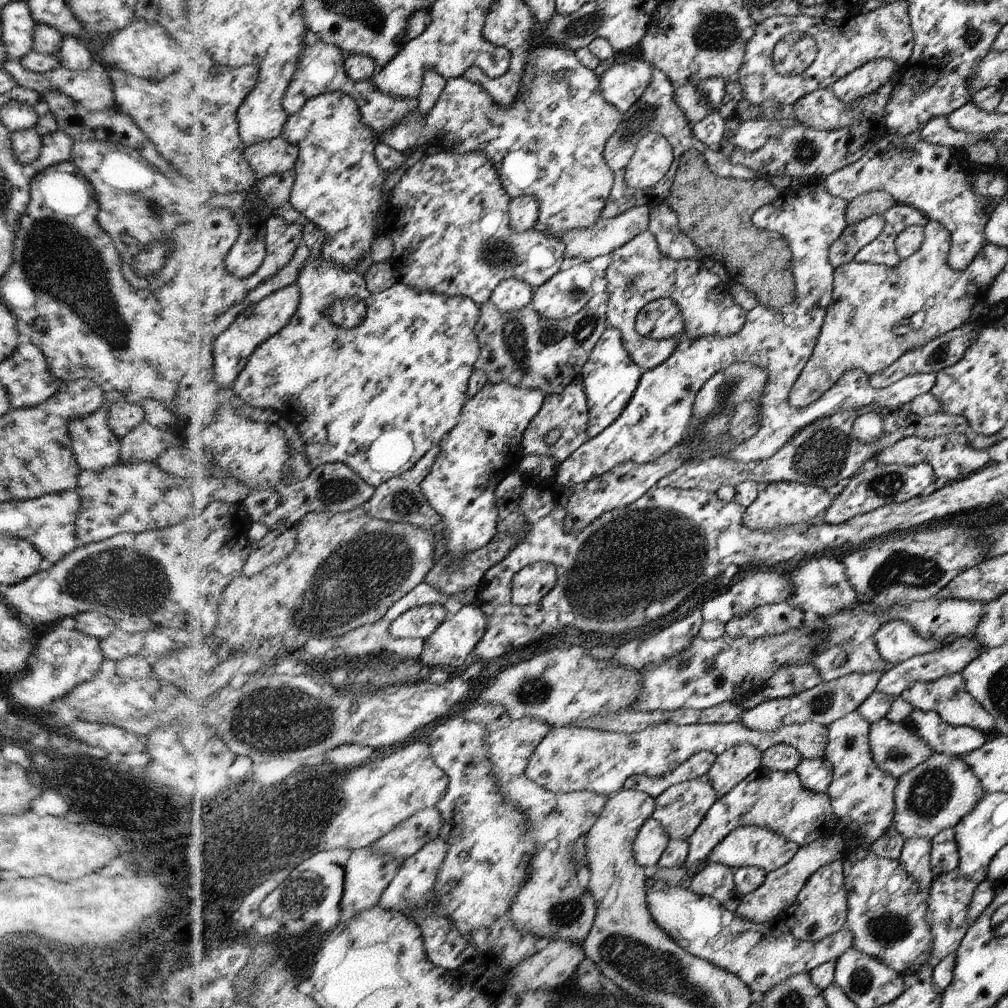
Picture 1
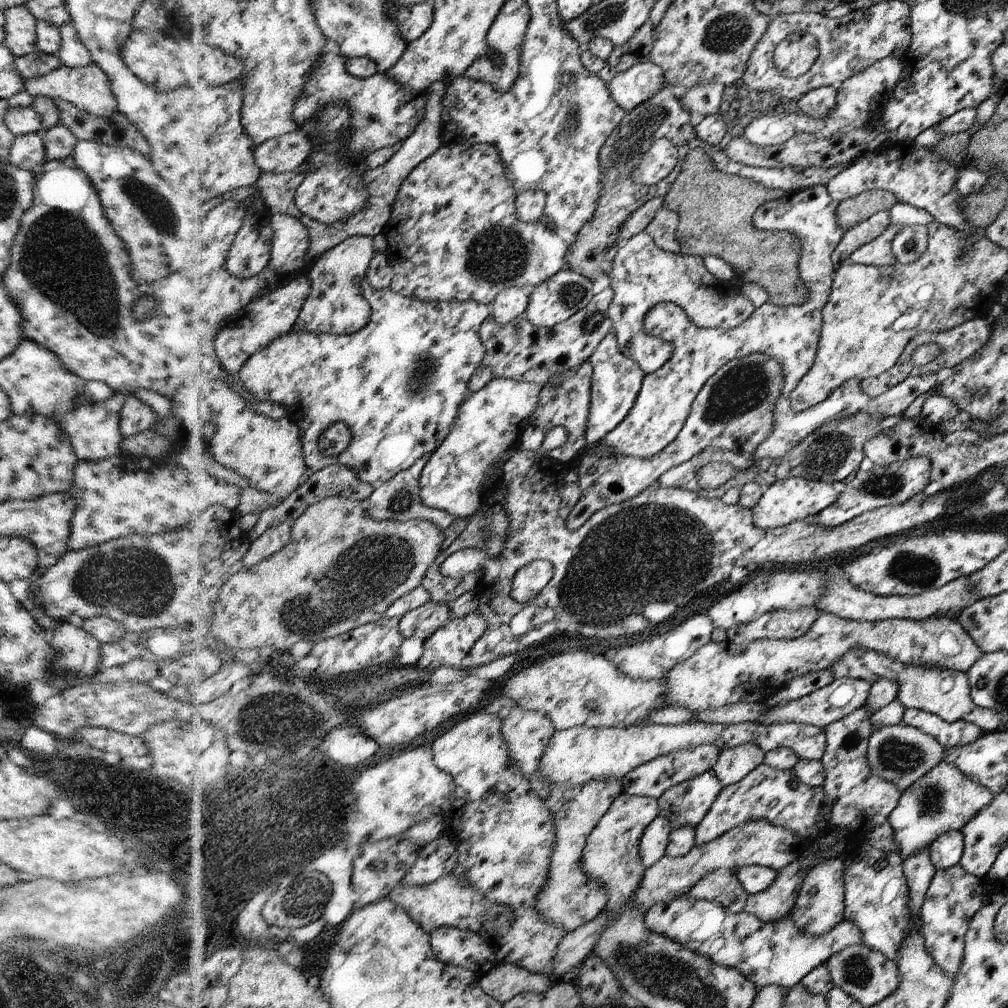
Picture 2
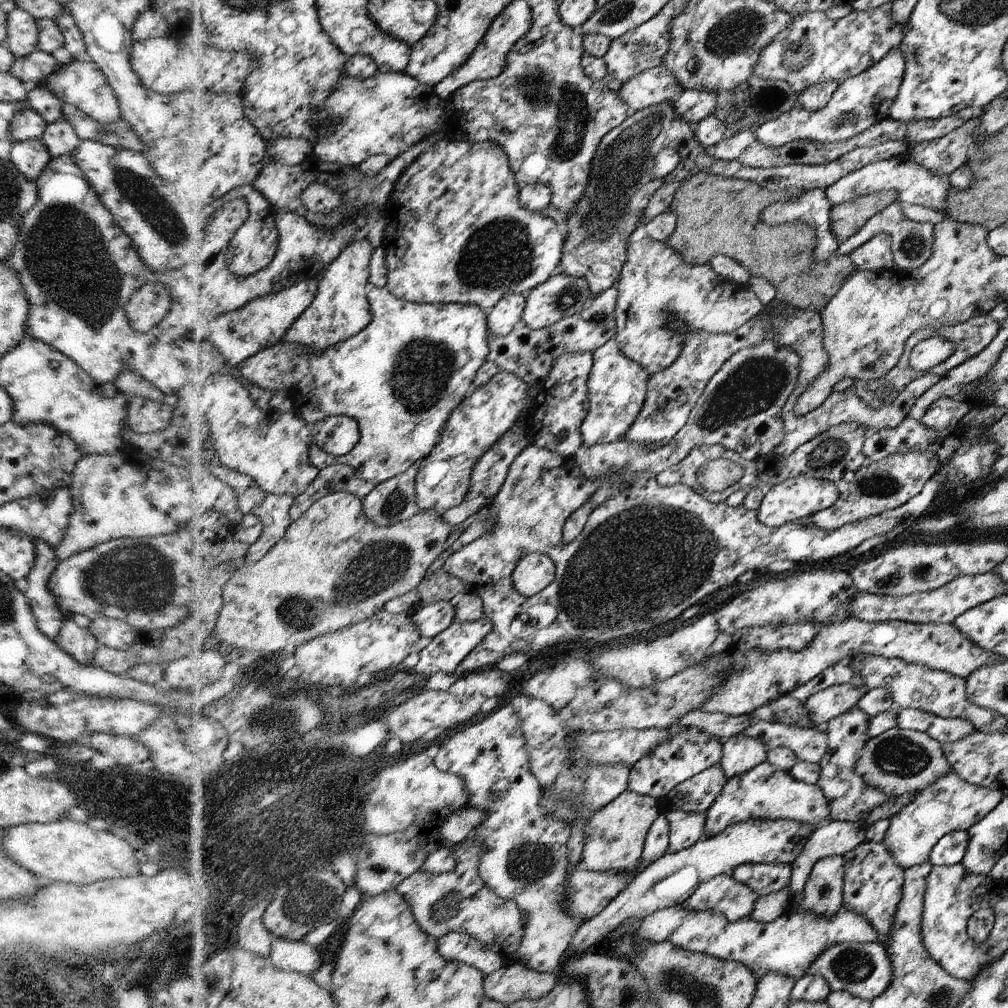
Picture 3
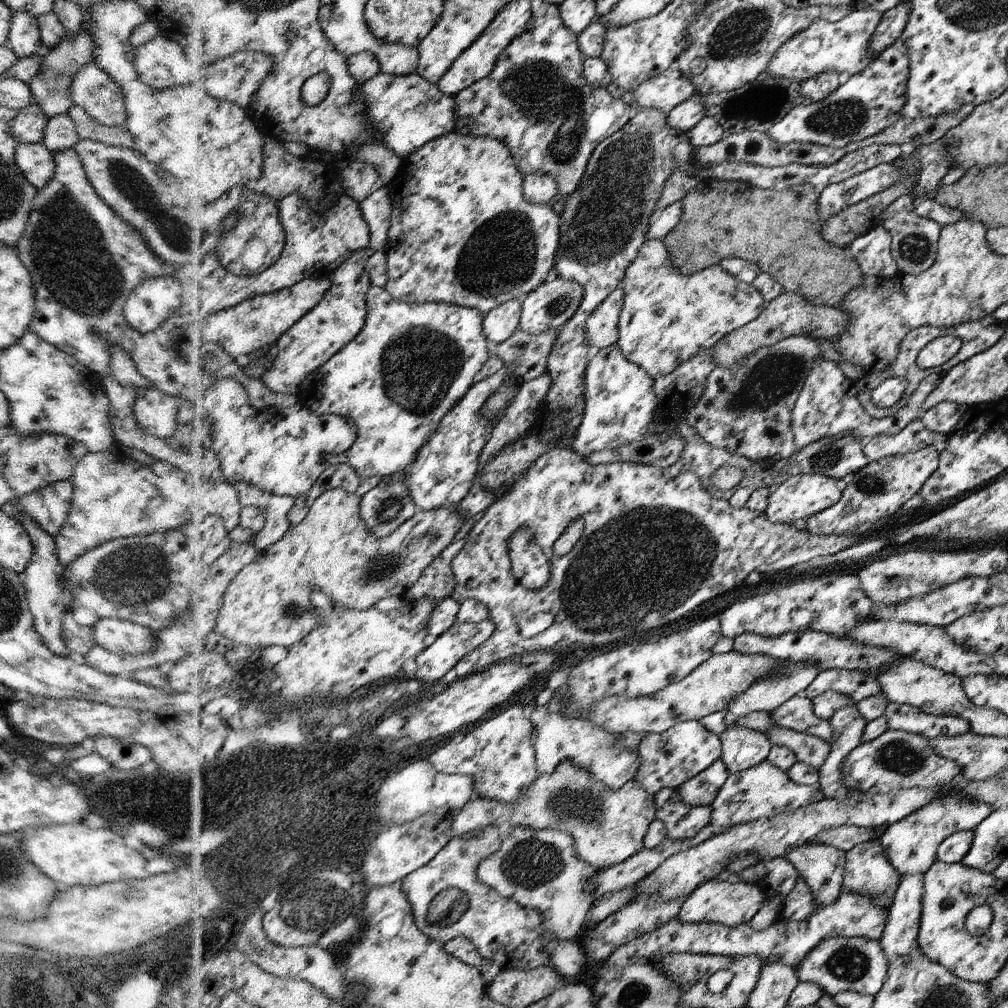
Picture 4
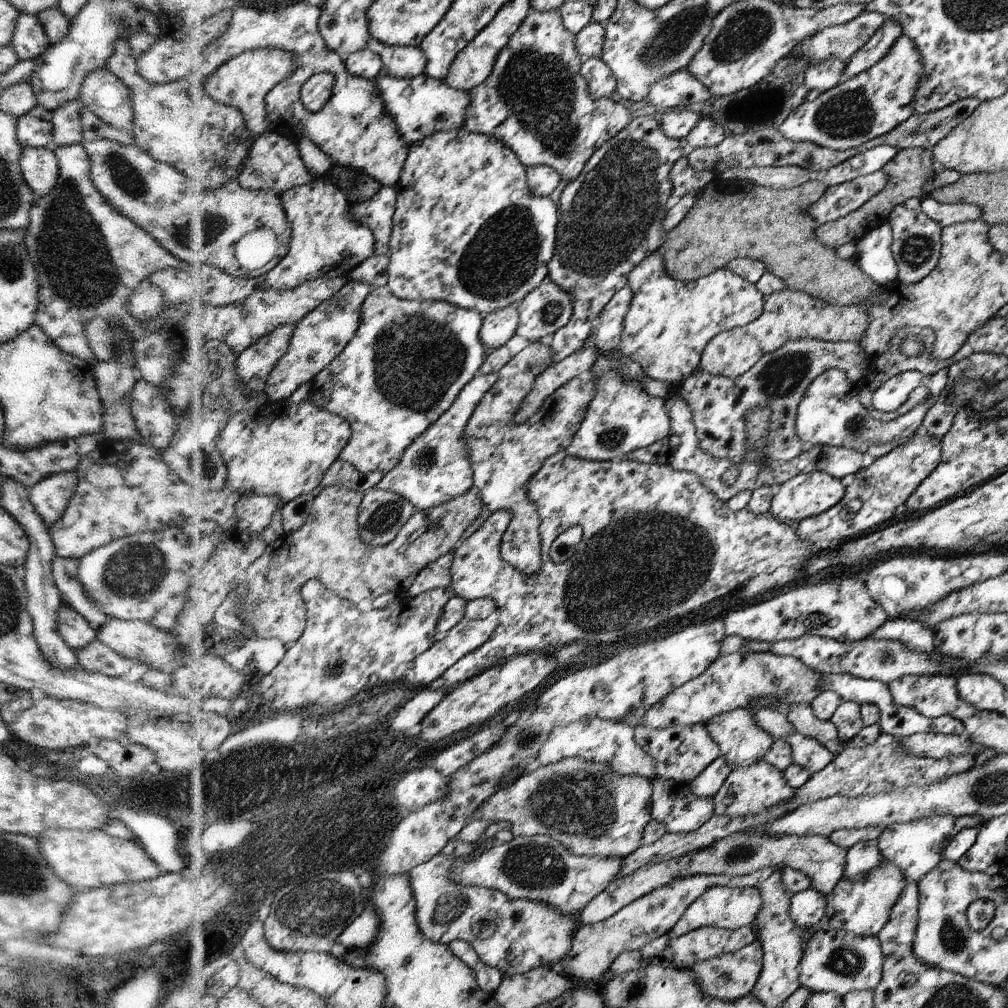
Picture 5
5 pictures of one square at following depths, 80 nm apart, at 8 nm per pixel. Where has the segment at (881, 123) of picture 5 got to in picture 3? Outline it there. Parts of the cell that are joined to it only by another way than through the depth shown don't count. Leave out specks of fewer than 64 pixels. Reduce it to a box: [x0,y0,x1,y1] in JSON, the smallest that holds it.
[754,46,906,147]

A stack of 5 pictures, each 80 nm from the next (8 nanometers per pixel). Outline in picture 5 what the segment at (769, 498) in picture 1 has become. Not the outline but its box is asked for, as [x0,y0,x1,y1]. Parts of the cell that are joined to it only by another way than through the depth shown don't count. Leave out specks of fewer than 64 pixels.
[771,471,846,522]

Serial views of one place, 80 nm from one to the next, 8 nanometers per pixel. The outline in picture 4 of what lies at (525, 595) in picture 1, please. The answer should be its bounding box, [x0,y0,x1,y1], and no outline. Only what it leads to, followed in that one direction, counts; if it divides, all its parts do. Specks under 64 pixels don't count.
[510,527,551,590]

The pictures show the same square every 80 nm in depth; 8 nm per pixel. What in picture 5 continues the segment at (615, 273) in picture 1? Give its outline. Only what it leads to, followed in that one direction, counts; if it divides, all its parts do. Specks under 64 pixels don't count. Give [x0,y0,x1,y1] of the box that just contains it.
[618,251,764,386]

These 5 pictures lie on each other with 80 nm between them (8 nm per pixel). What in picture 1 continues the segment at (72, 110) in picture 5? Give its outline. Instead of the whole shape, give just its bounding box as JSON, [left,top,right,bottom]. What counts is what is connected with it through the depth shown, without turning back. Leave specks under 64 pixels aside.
[33,129,76,171]

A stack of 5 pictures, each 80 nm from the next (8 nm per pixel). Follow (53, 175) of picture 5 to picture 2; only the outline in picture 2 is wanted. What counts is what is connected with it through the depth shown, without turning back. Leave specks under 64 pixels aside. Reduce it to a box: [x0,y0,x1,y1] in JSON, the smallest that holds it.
[9,134,46,171]

